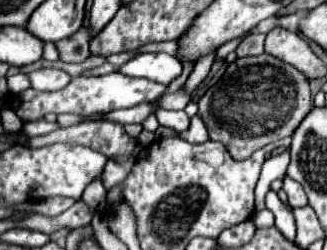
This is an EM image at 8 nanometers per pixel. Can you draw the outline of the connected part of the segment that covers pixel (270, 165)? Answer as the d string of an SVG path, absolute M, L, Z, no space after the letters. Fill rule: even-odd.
M282 152L280 156L270 156L264 164L262 164L262 174L256 186L256 208L262 210L264 208L264 196L268 192L270 182L274 182L276 178L284 178L286 166L288 166L288 152Z

